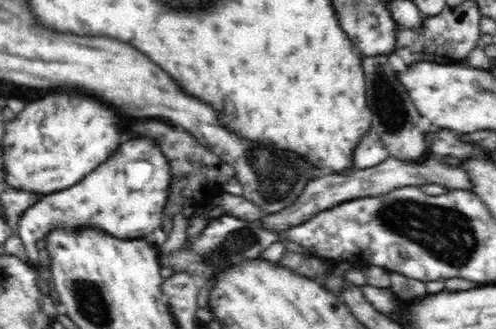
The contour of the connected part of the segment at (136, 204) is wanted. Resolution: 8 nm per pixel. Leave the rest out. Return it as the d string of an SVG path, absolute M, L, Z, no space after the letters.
M133 136L131 140L120 144L117 150L94 171L81 179L72 187L48 195L43 195L33 206L30 206L19 217L17 234L22 239L29 262L34 266L45 265L50 268L50 257L45 248L45 237L51 230L79 230L79 228L97 228L117 239L143 239L147 234L162 228L165 202L169 196L171 186L171 167L167 157L163 155L161 147L153 137Z

